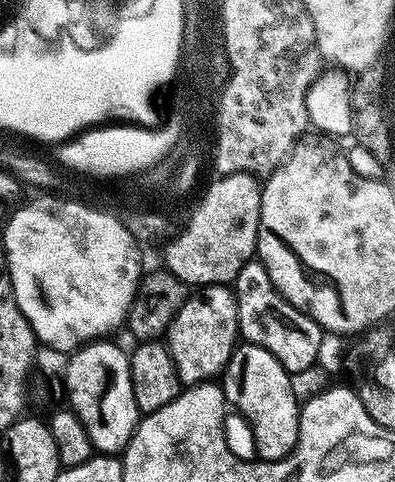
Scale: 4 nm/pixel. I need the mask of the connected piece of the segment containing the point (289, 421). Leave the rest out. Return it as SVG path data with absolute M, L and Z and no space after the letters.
M246 343L236 344L233 355L229 359L226 369L224 369L221 374L223 396L227 398L228 406L230 406L234 412L236 409L236 411L247 420L247 425L251 428L251 441L255 444L256 451L259 452L256 454L260 461L280 461L282 457L287 457L295 449L295 444L299 438L299 411L301 408L301 401L300 398L295 398L295 389L291 386L291 381L293 381L292 374L287 373L285 367L281 367L281 363L277 363L277 359L273 359L273 355L269 355L269 351L265 351L265 347L257 347L256 345L249 345Z

